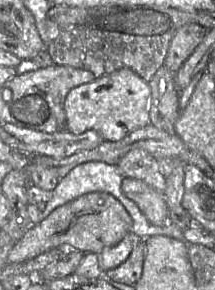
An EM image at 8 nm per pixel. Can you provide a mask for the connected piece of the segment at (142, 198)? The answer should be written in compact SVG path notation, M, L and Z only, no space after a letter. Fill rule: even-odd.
M124 178L121 184L124 195L134 201L148 221L164 226L169 220L169 209L164 193L160 193L143 181Z

